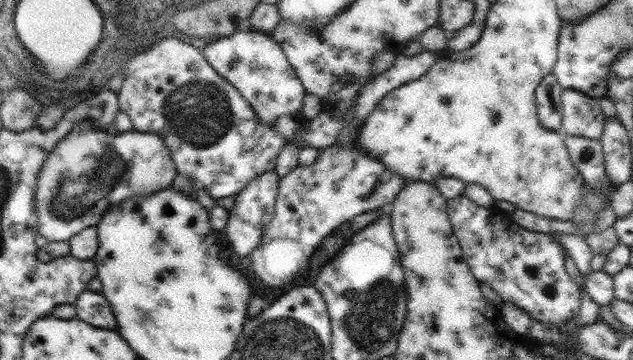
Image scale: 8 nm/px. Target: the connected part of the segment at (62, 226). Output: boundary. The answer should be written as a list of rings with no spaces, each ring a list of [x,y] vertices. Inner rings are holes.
[[[79,123],[71,129],[71,135],[55,147],[55,151],[47,157],[41,177],[37,179],[35,189],[35,211],[39,217],[39,235],[47,241],[69,241],[75,233],[83,231],[85,227],[97,225],[109,207],[121,205],[121,201],[139,201],[143,197],[151,197],[163,189],[169,189],[175,179],[175,165],[171,161],[169,149],[165,143],[153,133],[137,133],[137,131],[123,131],[123,133],[109,133],[95,129],[87,123]]]

